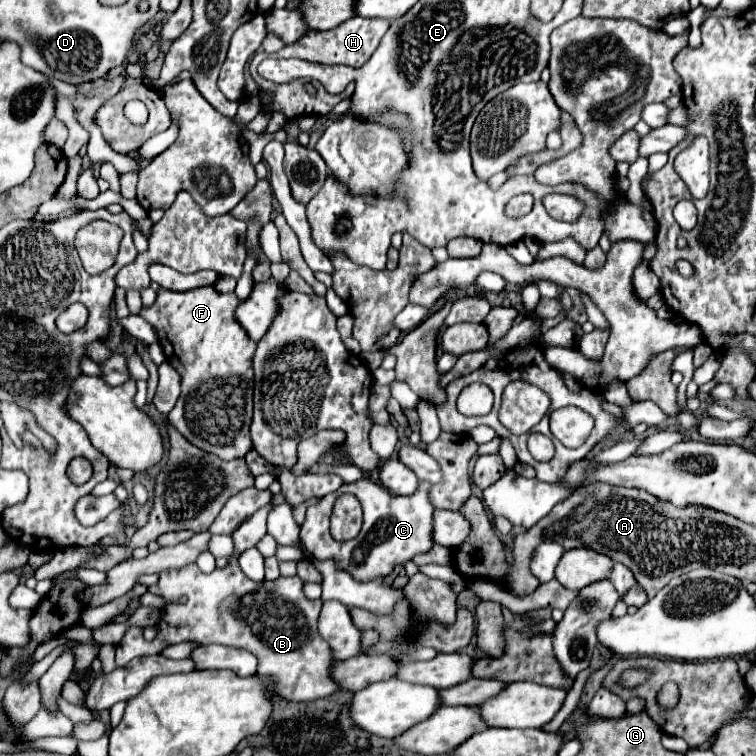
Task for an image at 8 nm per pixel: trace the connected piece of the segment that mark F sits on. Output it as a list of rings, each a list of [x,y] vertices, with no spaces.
[[[212,286],[188,292],[158,288],[156,302],[142,306],[138,314],[156,330],[166,360],[182,376],[182,394],[168,420],[190,444],[222,460],[242,458],[252,448],[252,356],[256,342],[244,334],[246,330],[234,318],[238,304],[236,294],[220,294]]]

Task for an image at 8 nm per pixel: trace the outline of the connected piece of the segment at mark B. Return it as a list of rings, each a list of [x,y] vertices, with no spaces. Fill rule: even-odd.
[[[272,502],[262,506],[234,530],[234,554],[228,558],[226,568],[216,568],[214,572],[204,574],[196,564],[188,564],[180,570],[160,572],[158,584],[148,586],[152,594],[166,600],[162,618],[156,624],[158,634],[152,642],[146,642],[142,628],[130,628],[116,646],[118,668],[126,666],[132,658],[160,654],[166,646],[180,642],[224,644],[252,652],[258,658],[258,674],[272,680],[268,690],[284,700],[310,702],[326,698],[338,690],[330,678],[330,666],[334,662],[332,652],[316,628],[322,602],[304,596],[302,580],[298,576],[280,576],[274,582],[254,582],[242,574],[238,564],[240,554],[264,538],[266,516],[272,508]],[[182,596],[186,596],[186,602],[180,602]]]

